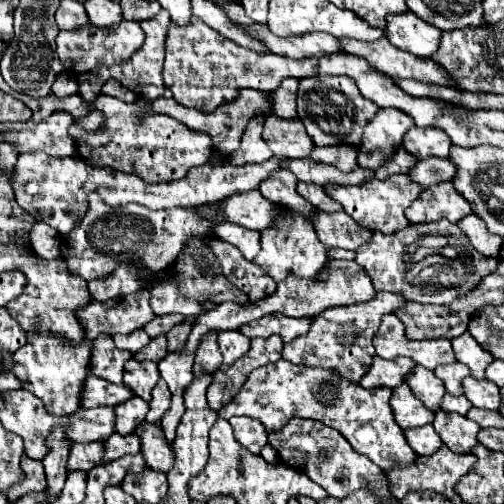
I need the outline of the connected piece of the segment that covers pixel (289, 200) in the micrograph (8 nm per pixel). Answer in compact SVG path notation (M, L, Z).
M280 167L276 171L272 171L272 175L268 175L268 179L264 179L264 183L258 189L270 203L288 207L300 215L304 215L306 219L312 217L314 207L310 203L304 203L304 199L300 199L300 195L296 193L296 177L292 175L292 171Z

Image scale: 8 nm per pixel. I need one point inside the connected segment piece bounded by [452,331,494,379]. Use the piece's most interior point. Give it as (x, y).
(467, 351)

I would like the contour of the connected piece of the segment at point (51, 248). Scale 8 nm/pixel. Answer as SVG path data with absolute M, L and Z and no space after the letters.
M36 222L30 231L29 239L33 251L45 260L56 259L60 255L61 236L46 223Z

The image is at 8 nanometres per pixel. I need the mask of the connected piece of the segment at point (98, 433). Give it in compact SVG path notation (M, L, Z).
M80 407L68 417L66 435L72 443L104 443L114 433L114 409L112 407L94 407L84 409Z

